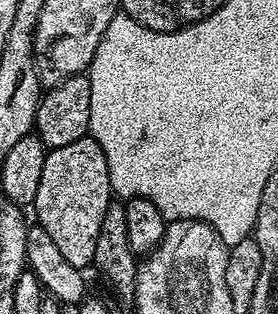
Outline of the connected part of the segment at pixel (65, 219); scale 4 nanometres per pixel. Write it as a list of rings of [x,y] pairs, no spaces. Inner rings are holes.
[[[93,138],[78,139],[73,145],[52,147],[45,157],[45,169],[41,169],[41,185],[37,185],[37,197],[33,210],[38,226],[53,237],[57,249],[69,265],[87,269],[94,264],[97,253],[97,233],[101,233],[101,221],[113,202],[109,165],[105,165],[105,153]]]

